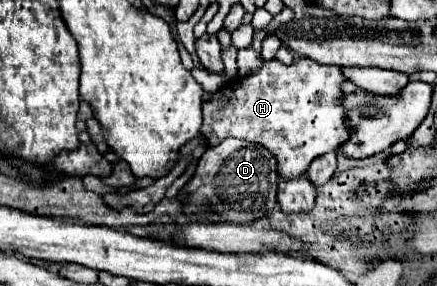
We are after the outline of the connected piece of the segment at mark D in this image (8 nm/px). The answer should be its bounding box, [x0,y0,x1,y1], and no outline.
[179,139,277,223]

